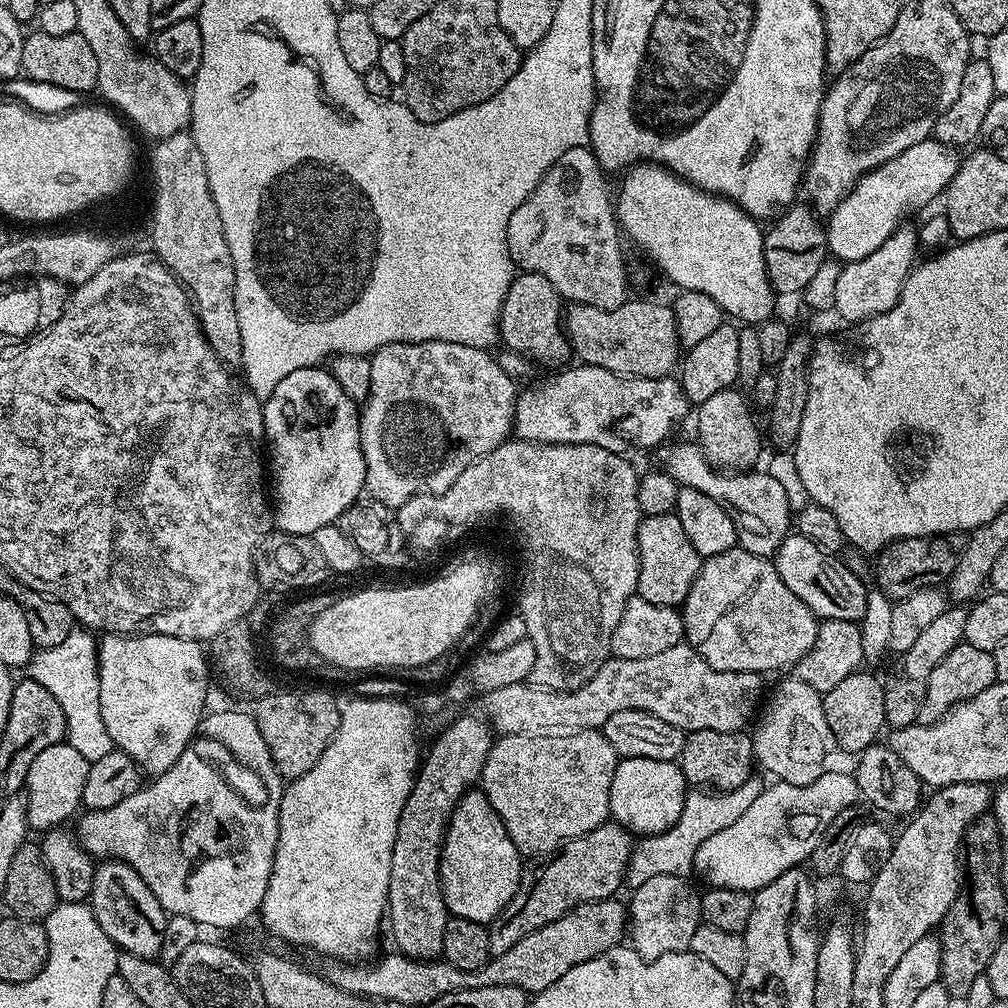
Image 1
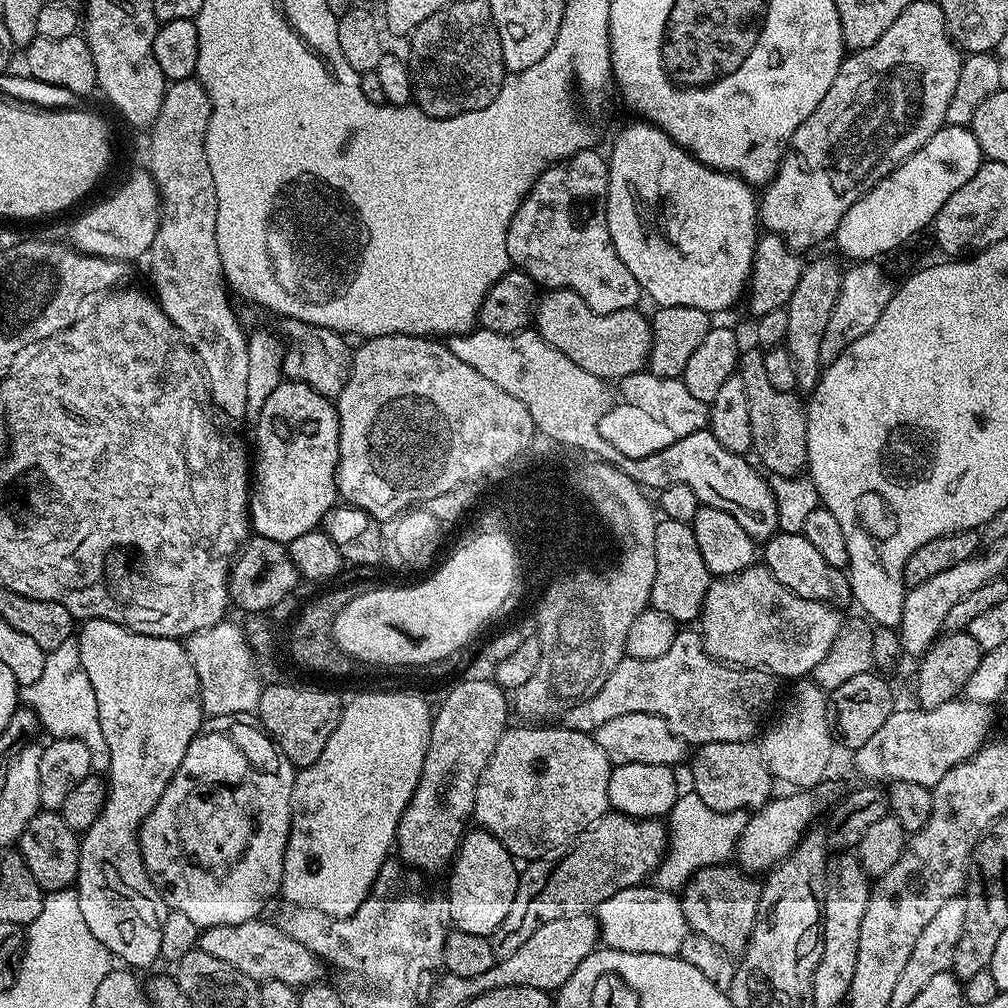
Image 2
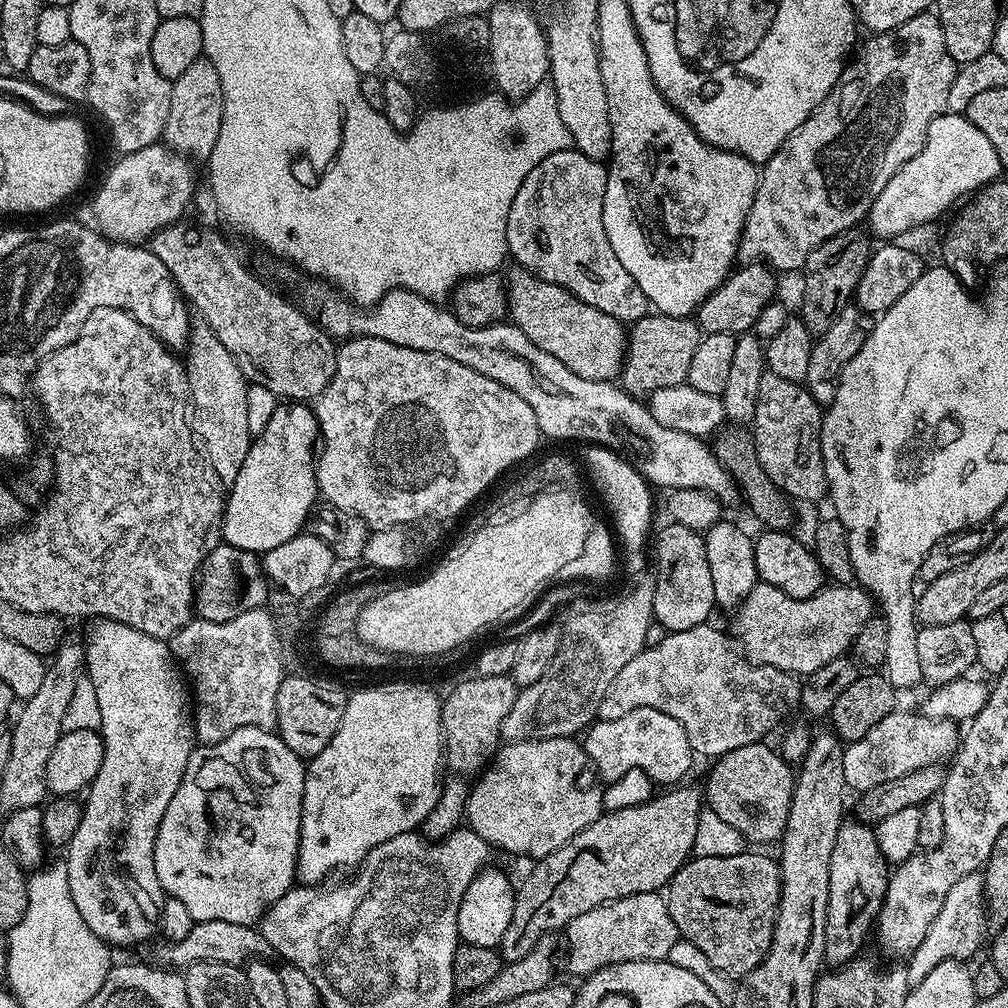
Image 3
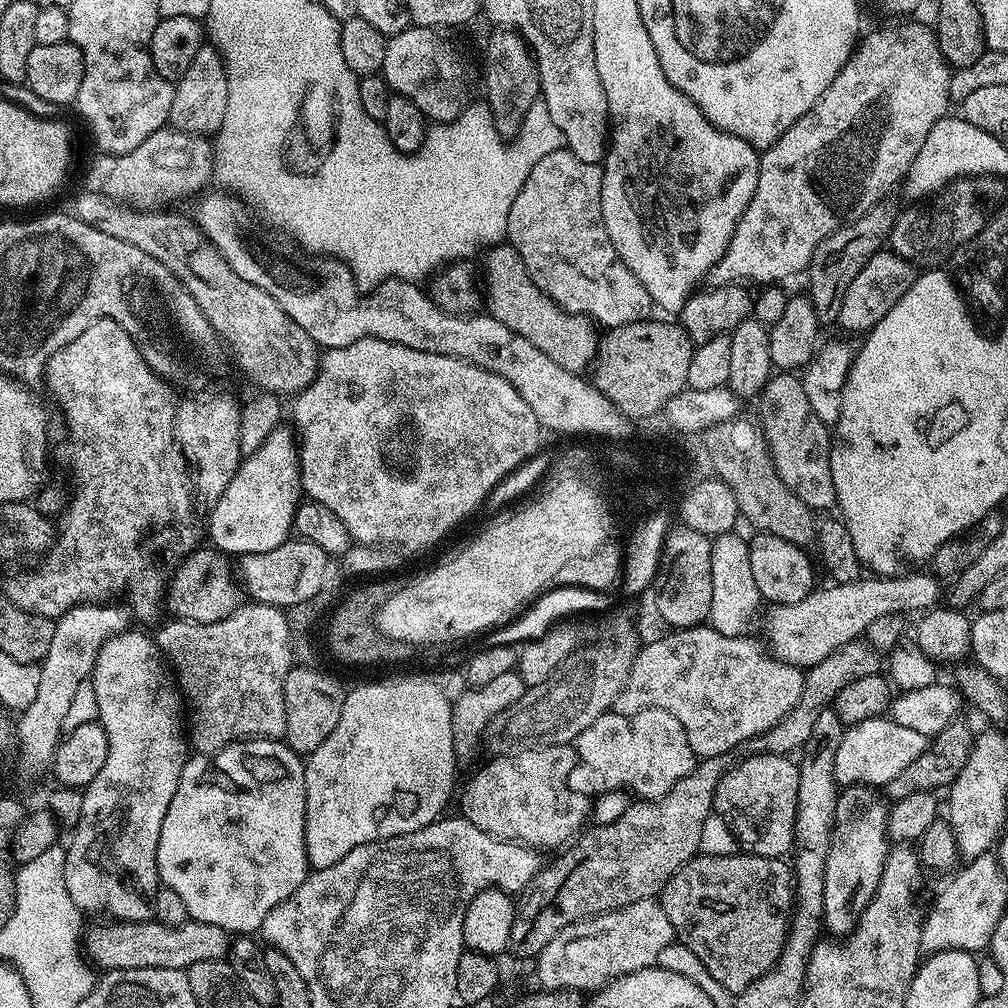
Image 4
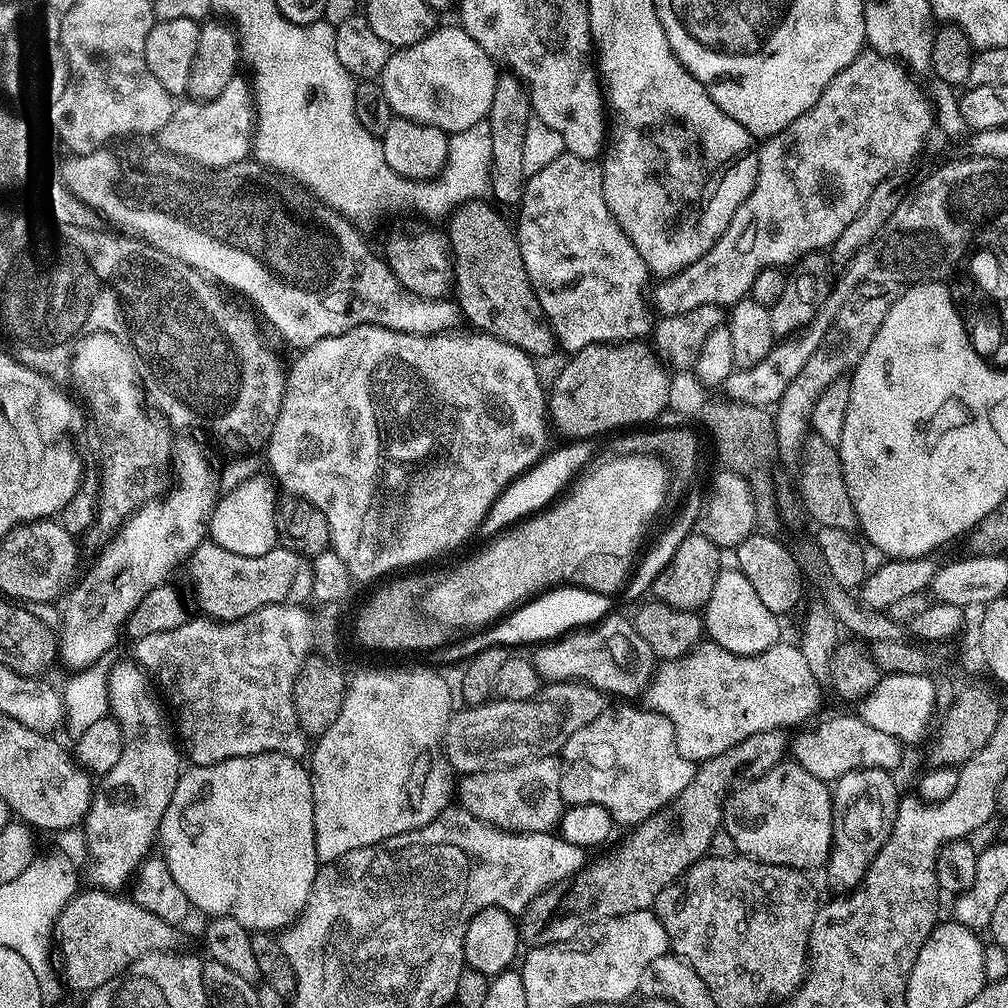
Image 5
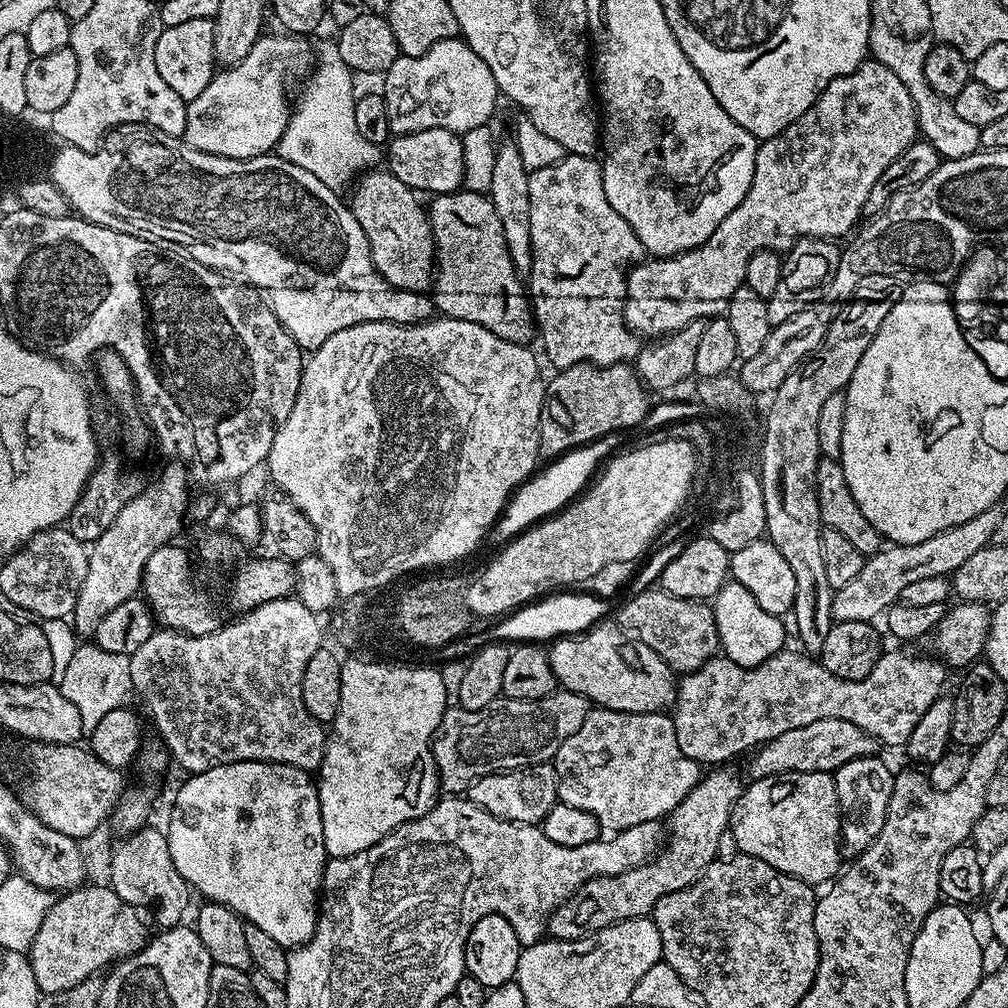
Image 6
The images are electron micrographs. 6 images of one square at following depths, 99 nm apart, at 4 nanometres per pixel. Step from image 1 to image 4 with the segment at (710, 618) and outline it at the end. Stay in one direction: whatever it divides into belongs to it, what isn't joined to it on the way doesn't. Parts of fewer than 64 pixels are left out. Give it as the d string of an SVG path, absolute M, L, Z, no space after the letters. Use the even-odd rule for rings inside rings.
M924 570L872 580L861 578L853 584L832 582L829 588L817 587L809 592L802 602L775 605L768 616L768 636L772 639L774 655L788 664L795 664L801 670L807 670L839 647L861 639L867 633L870 622L874 622L874 618L882 618L882 614L923 614L929 608L937 607L941 603L941 581L927 571L920 571Z

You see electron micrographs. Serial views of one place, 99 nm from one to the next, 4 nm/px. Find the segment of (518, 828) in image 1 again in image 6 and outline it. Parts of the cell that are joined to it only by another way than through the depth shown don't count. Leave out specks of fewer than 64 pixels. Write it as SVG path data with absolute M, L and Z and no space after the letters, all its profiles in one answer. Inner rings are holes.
M551 763L529 764L526 768L513 768L506 772L491 772L488 776L480 776L468 785L467 799L472 800L482 810L494 814L503 820L509 820L515 824L539 825L550 814L550 810L558 803L556 795L556 770Z

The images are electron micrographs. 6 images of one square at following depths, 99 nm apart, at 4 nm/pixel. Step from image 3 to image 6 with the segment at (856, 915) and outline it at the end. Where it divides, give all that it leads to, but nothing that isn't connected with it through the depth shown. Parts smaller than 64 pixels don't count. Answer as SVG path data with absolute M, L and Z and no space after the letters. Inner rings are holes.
M879 755L859 756L854 762L836 769L836 789L840 803L840 850L845 857L861 856L878 838L886 822L886 810L890 806L893 769L888 769L880 761Z

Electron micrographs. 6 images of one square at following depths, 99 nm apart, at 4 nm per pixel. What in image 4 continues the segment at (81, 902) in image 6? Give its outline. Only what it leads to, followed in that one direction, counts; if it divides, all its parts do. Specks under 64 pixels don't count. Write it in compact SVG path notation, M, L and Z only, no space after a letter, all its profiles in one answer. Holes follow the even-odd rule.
M112 918L109 924L96 924L85 931L82 936L82 952L97 969L104 972L114 970L138 970L139 968L179 968L187 970L194 962L210 962L227 957L230 943L229 933L223 932L218 926L210 926L210 922L198 922L189 918L186 923L178 926L166 926L159 920L120 920Z

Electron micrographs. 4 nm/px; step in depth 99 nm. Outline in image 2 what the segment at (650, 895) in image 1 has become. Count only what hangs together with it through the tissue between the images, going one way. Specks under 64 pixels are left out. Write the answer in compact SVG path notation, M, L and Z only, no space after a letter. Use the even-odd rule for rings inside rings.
M641 886L618 890L614 898L606 898L594 909L600 938L605 948L626 950L634 954L662 954L675 956L682 950L690 931L686 914L682 914L680 896L655 886Z

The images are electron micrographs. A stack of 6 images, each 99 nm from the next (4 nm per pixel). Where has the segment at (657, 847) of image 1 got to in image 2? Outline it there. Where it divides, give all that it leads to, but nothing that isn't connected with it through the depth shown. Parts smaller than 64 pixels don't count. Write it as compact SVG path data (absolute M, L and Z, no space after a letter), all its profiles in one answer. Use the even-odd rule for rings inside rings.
M691 790L681 791L676 804L666 817L668 842L658 867L651 873L655 887L679 893L694 873L703 868L729 861L737 851L737 844L749 821L749 813L710 810L702 798Z

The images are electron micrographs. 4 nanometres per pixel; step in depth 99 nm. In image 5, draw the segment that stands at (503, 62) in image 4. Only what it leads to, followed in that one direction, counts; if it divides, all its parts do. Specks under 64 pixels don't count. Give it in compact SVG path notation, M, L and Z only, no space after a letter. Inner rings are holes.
M500 74L494 87L494 98L487 114L490 126L490 150L492 151L492 179L490 192L502 204L519 205L526 177L524 151L526 150L526 126L533 119L532 103L523 80L515 74Z

